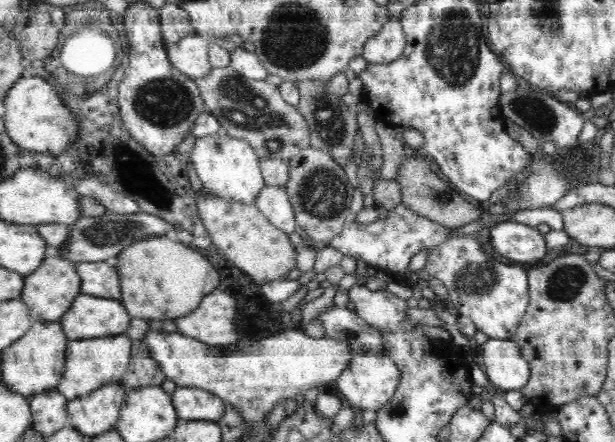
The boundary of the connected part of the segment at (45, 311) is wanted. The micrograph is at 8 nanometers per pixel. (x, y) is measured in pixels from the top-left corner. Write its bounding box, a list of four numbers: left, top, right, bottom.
[21,253,82,321]

